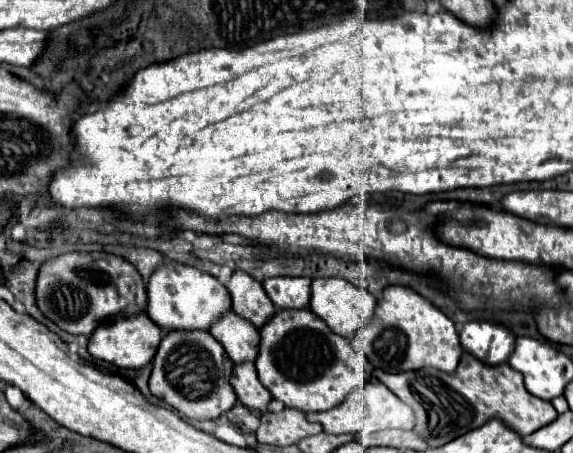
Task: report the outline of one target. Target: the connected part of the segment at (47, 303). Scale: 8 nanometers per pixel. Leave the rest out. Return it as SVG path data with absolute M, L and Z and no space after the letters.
M63 253L47 259L35 281L39 311L59 329L71 335L91 335L95 327L117 315L133 315L145 309L147 293L139 271L113 253Z

